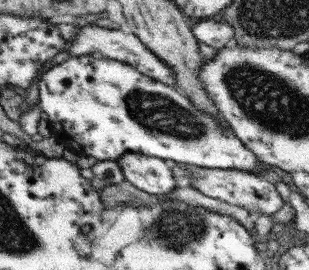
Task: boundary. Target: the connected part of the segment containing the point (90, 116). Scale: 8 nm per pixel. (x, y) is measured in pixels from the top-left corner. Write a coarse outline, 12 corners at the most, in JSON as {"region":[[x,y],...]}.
{"region":[[91,55],[38,84],[51,137],[260,176],[223,118]]}

